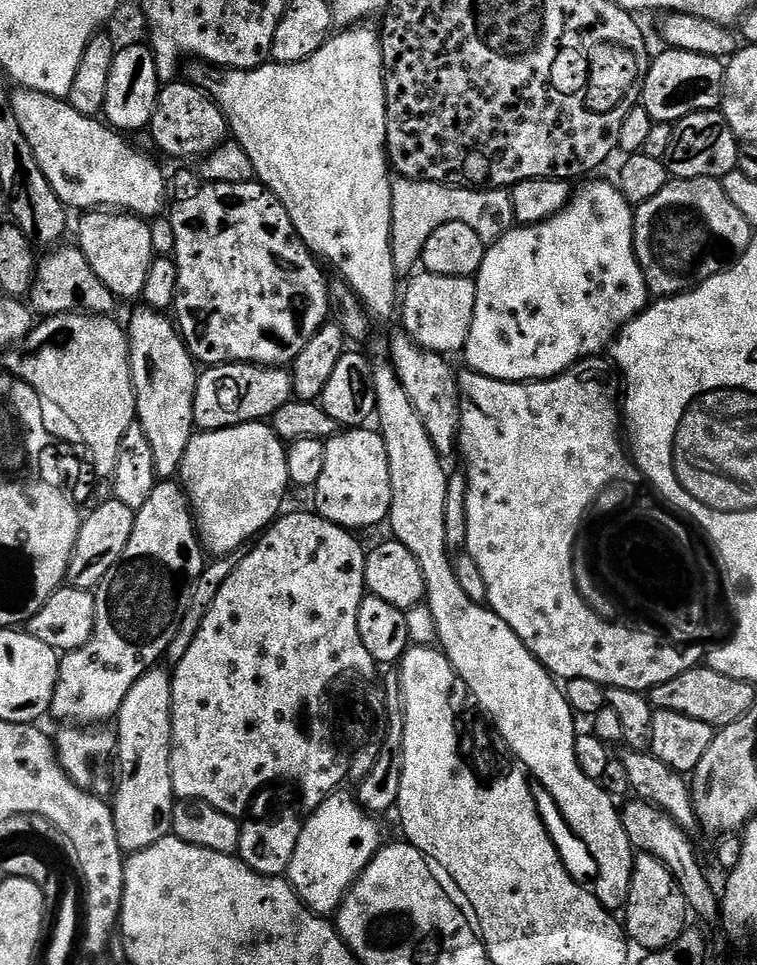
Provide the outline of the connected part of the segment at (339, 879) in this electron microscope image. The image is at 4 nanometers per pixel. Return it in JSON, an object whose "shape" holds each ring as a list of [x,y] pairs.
{"shape":[[[312,816],[303,821],[294,858],[288,864],[286,879],[308,912],[321,918],[335,913],[344,903],[364,867],[382,847],[380,832],[358,816]]]}

